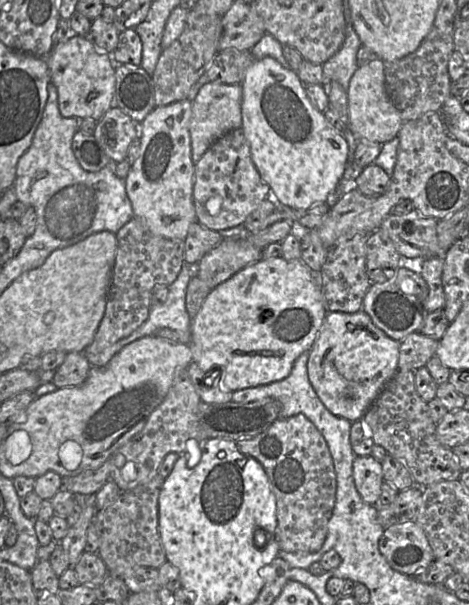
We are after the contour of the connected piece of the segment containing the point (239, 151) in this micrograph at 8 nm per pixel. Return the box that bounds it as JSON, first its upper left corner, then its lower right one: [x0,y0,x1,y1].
[193,128,271,231]

